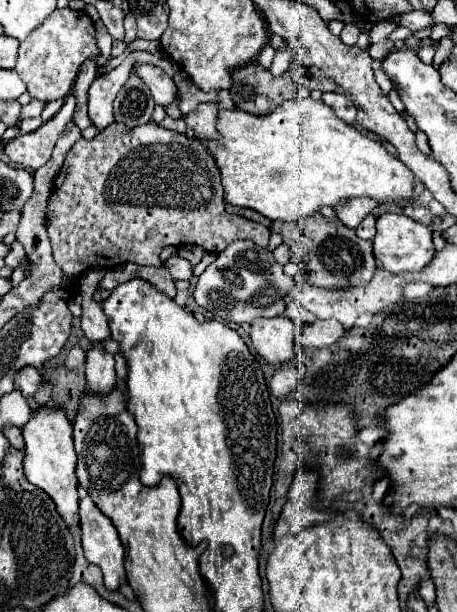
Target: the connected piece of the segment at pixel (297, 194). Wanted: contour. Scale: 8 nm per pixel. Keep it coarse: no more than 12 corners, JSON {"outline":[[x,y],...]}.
{"outline":[[322,101],[218,111],[224,201],[296,221],[412,171]]}

